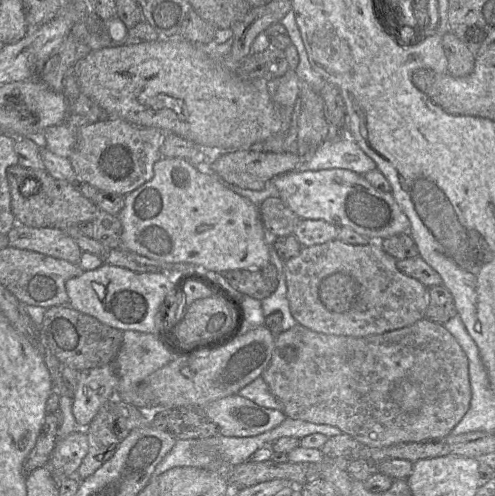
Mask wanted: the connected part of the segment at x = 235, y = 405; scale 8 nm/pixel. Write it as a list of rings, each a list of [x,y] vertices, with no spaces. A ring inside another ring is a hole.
[[[238,394],[196,409],[218,427],[220,435],[227,437],[256,436],[277,427],[286,419],[282,411],[259,406]]]

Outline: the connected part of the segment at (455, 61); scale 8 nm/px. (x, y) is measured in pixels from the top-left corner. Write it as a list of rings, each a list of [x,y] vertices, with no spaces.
[[[451,32],[443,36],[442,44],[448,62],[448,72],[454,77],[469,75],[474,69],[476,55]]]

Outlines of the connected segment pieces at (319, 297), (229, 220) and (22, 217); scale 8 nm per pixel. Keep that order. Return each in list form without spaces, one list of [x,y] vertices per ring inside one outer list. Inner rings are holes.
[[[335,239],[302,247],[296,257],[285,261],[284,276],[292,316],[298,324],[318,333],[361,338],[397,330],[425,317],[428,288],[399,271],[397,260],[376,241],[353,245]]]
[[[162,157],[154,163],[153,168],[154,175],[149,181],[124,196],[124,206],[117,215],[122,225],[122,248],[148,258],[164,261],[170,264],[191,264],[199,269],[207,270],[208,272],[226,273],[231,270],[260,268],[270,263],[267,231],[263,226],[259,208],[256,207],[249,199],[234,192],[213,172],[200,170],[196,165],[183,158]]]
[[[17,164],[7,169],[6,175],[11,195],[11,211],[17,224],[64,230],[82,222],[91,222],[98,214],[99,209],[92,201],[84,197],[70,182],[54,178],[46,169],[25,168]],[[27,176],[38,178],[41,182],[41,189],[34,196],[26,195],[28,191],[21,192],[18,190],[21,179]]]

